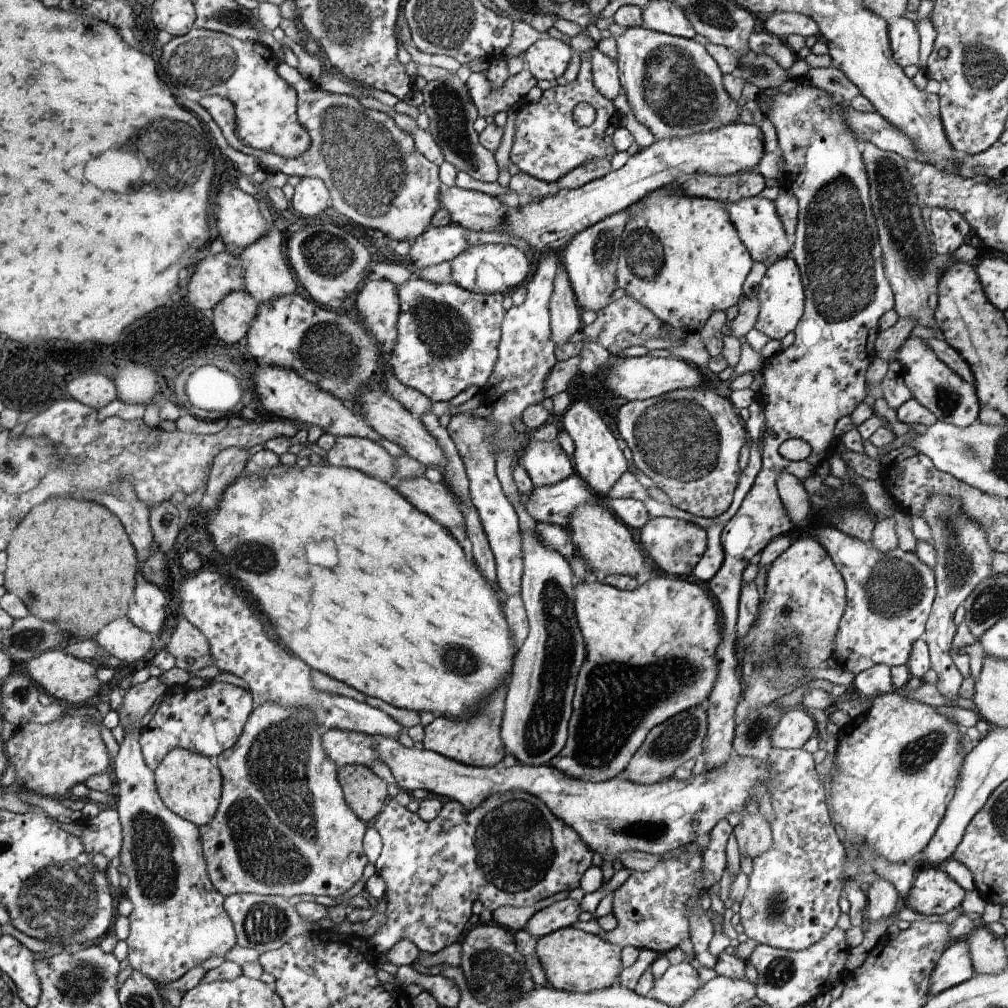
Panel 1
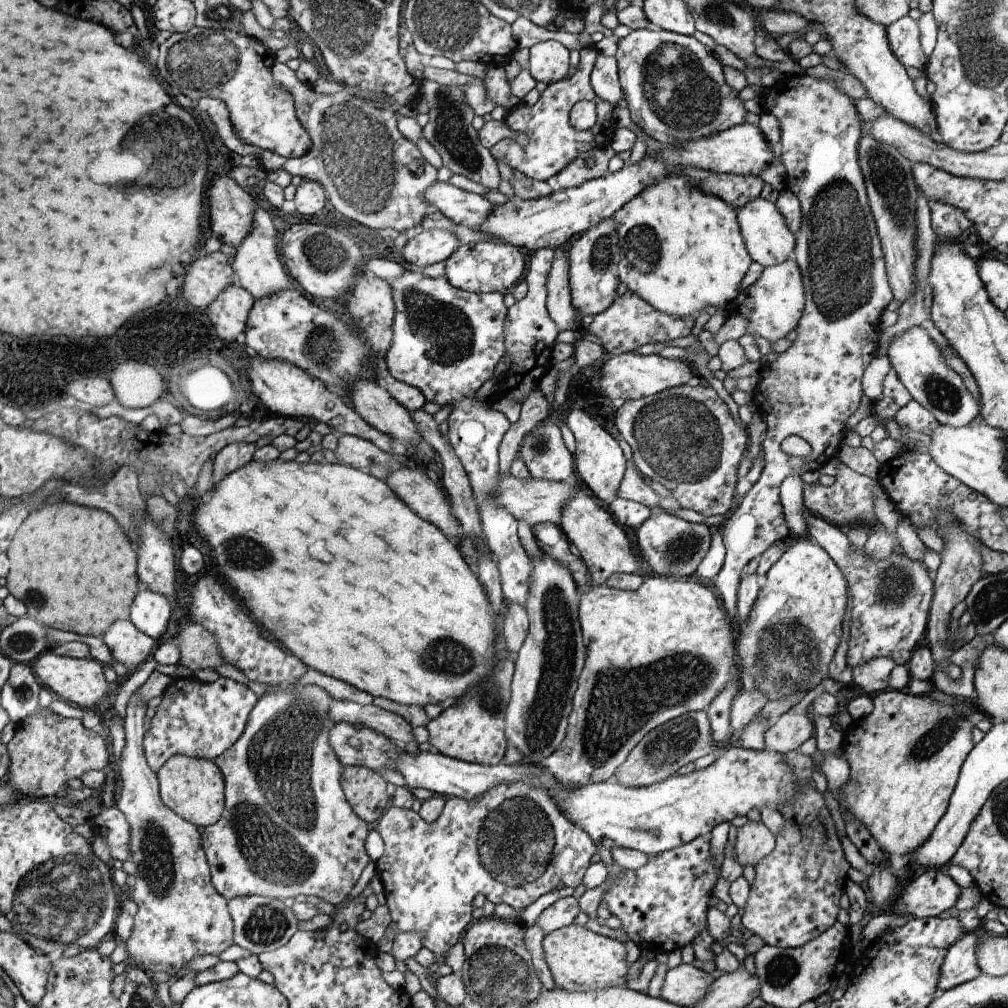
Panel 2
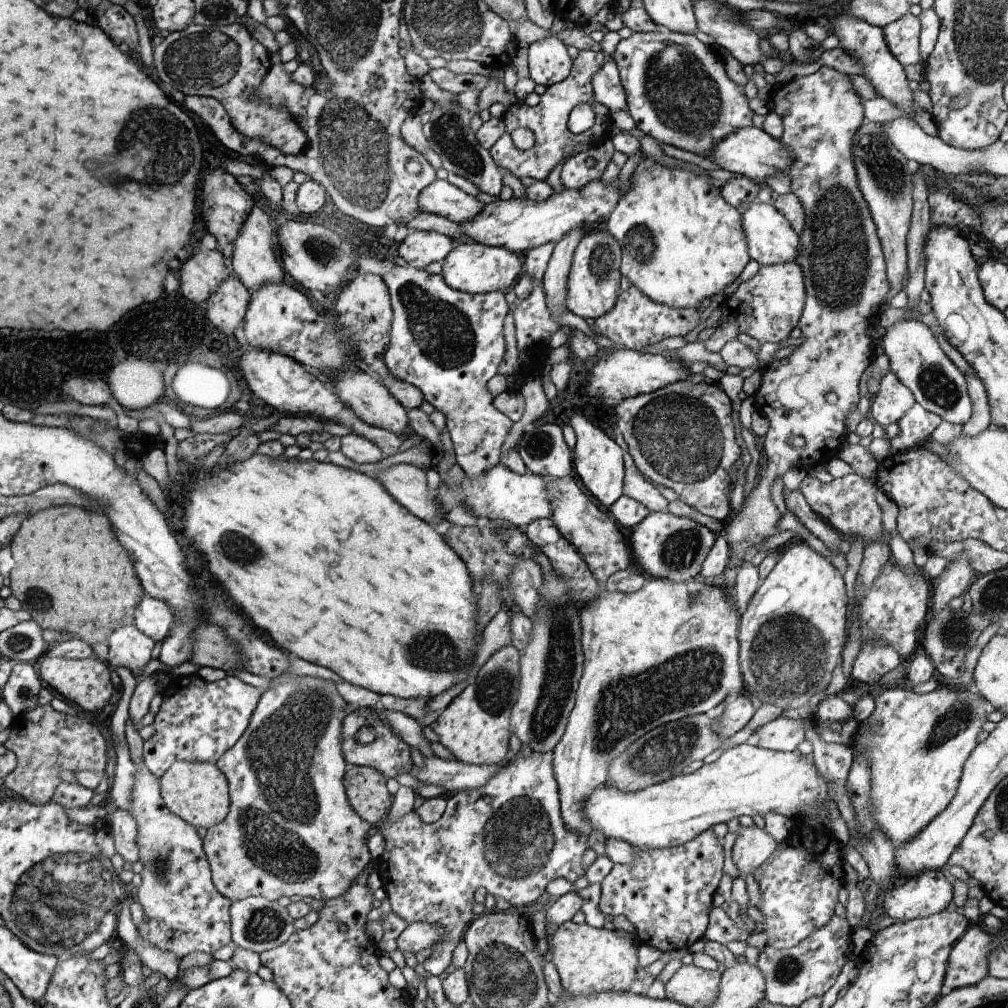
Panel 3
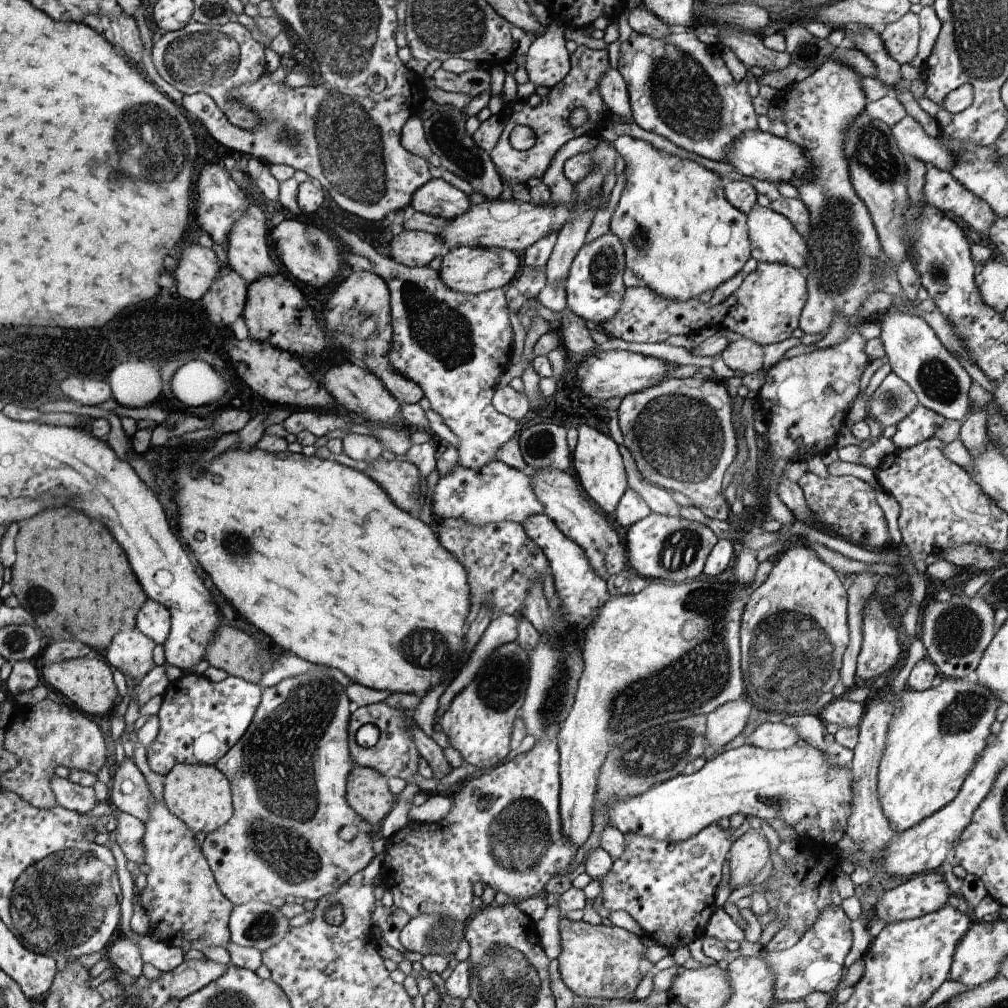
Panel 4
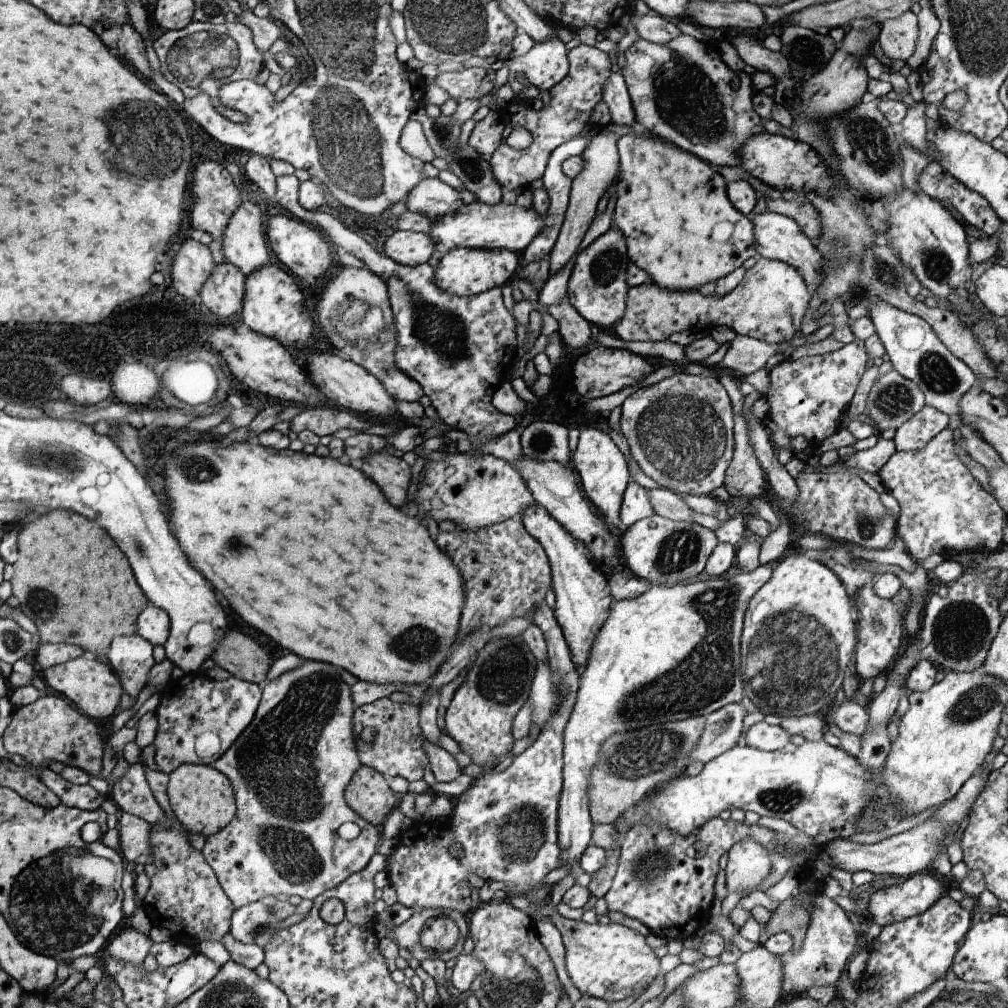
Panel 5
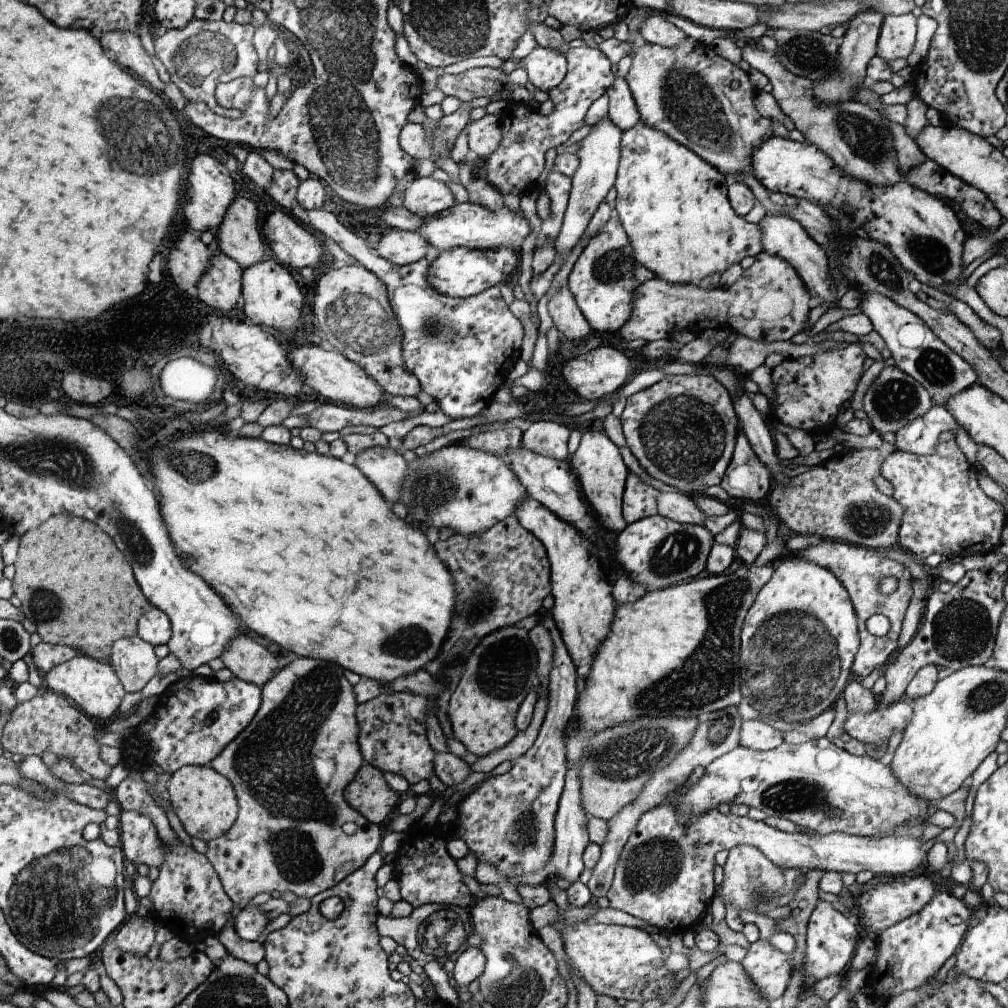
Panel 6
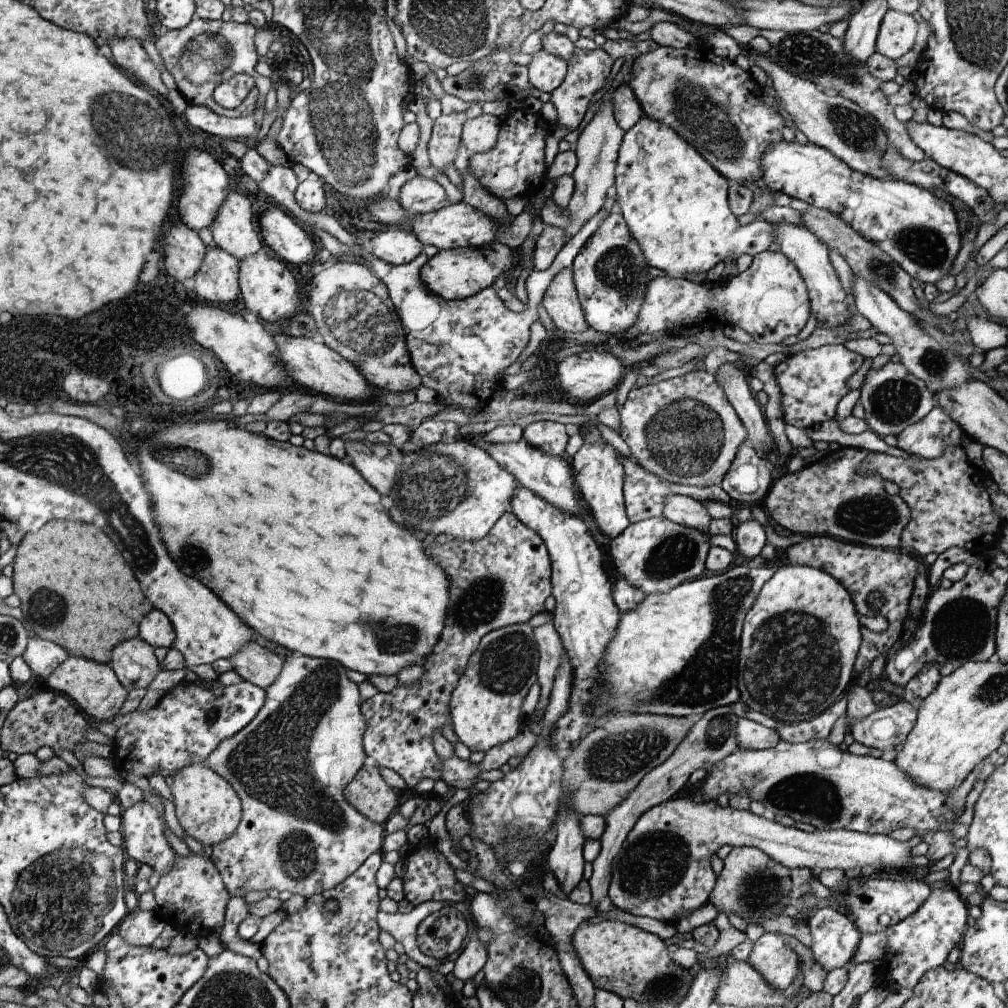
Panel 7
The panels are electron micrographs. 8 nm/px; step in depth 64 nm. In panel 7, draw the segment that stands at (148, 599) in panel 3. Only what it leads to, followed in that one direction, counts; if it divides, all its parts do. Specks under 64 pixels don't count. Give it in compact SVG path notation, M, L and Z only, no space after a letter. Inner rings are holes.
M154 609L149 612L148 616L144 618L144 622L140 624L138 638L144 639L152 646L170 648L176 641L176 631L167 614Z

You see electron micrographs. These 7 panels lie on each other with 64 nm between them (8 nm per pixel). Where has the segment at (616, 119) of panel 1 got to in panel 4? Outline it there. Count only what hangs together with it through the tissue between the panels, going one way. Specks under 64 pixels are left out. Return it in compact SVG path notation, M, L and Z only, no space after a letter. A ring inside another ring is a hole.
M580 45L573 52L573 68L568 76L560 84L553 86L549 95L542 99L542 103L537 107L530 107L527 101L516 99L507 104L506 115L499 114L500 117L508 116L502 134L498 138L496 146L491 150L490 158L499 170L499 175L504 183L510 185L514 183L525 184L530 178L543 178L549 170L549 166L554 160L554 156L560 152L573 138L588 135L602 120L602 110L604 103L600 93L601 76L610 68L610 55L607 49L594 50ZM575 108L585 108L588 113L588 120L579 127L571 127L570 115ZM522 124L534 131L536 142L528 150L518 151L510 145L509 136L512 130Z

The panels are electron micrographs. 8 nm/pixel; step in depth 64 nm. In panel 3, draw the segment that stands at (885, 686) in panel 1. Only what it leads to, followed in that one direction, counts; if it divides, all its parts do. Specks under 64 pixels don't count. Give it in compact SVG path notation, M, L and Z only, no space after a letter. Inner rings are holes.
M868 641L865 647L861 648L859 655L856 657L852 674L858 682L862 684L870 684L871 688L874 684L880 684L883 676L893 671L898 665L904 664L900 654L893 646L885 645L884 643L875 643Z

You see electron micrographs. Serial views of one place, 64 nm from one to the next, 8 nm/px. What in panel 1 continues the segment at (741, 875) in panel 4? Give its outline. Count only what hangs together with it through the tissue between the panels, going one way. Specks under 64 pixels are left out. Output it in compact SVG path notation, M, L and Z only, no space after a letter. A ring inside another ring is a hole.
M744 810L741 815L742 820L733 828L739 852L742 855L748 854L752 858L757 857L772 846L772 826L760 812L750 814L749 811Z

